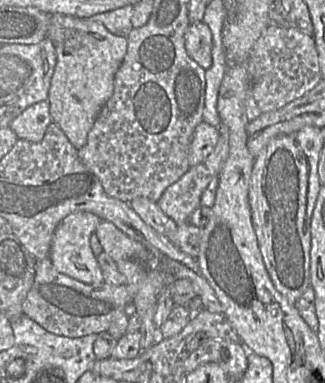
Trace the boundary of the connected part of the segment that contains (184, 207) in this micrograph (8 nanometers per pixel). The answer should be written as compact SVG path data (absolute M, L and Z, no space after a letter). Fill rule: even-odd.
M221 130L214 150L198 165L191 167L178 181L170 185L156 201L160 209L178 224L189 224L190 215L201 206L201 197L214 177L217 177L229 155L229 133Z

